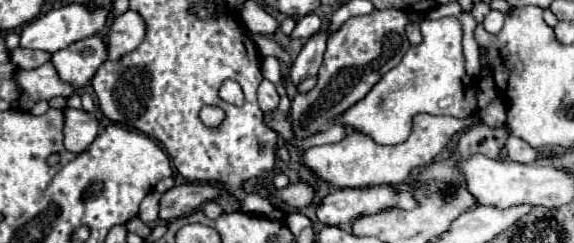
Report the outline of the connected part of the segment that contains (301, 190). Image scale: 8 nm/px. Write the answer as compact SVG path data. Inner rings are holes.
M299 181L299 183L287 185L287 187L285 187L285 189L281 189L281 191L275 191L273 195L275 195L277 199L281 199L281 201L283 201L285 205L289 205L289 207L303 209L303 207L313 205L315 193L317 193L317 189L315 189L313 185Z

